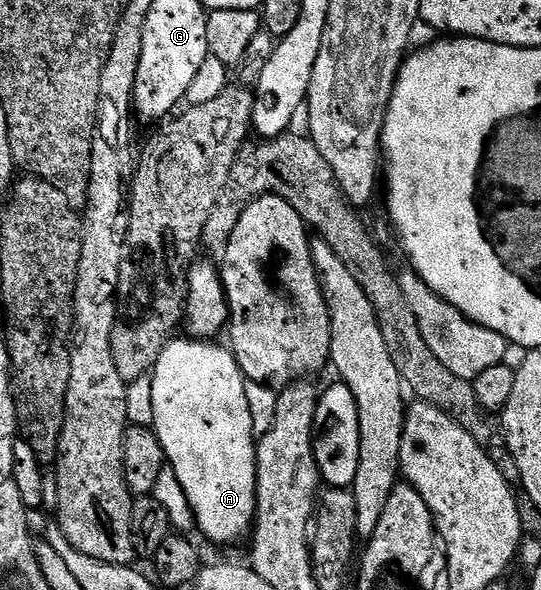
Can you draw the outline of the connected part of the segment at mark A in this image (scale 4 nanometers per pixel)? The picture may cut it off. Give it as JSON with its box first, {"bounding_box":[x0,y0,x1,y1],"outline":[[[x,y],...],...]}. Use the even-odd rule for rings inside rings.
{"bounding_box":[149,337,258,543],"outline":[[[175,337],[166,344],[166,348],[160,353],[154,370],[149,376],[150,383],[150,411],[154,414],[152,429],[158,434],[160,445],[166,454],[167,464],[176,473],[176,481],[180,481],[180,489],[188,497],[188,505],[194,510],[194,522],[197,530],[203,531],[214,543],[238,543],[242,538],[245,540],[251,534],[256,514],[256,485],[258,484],[258,444],[254,433],[252,421],[252,409],[248,405],[248,393],[246,392],[247,378],[238,368],[238,362],[234,359],[233,351],[225,346],[217,347],[214,341],[203,341],[189,337]]]}

